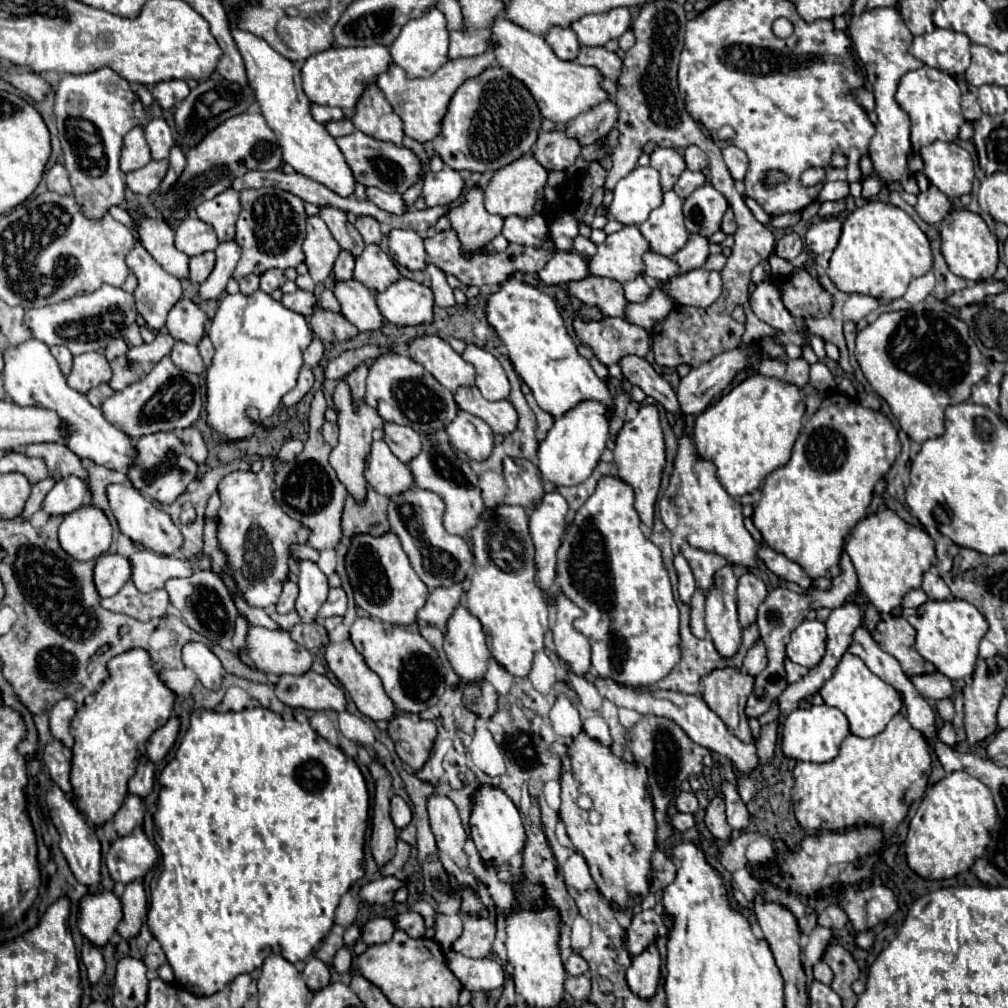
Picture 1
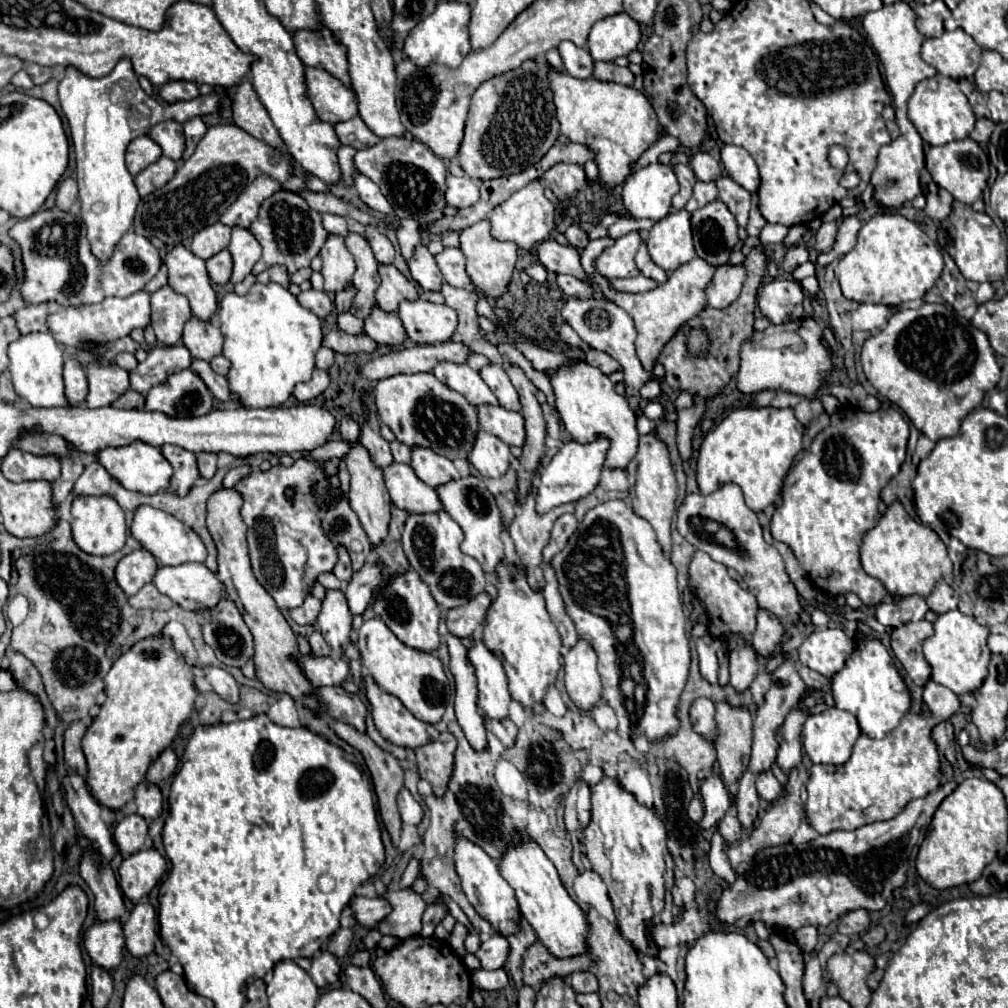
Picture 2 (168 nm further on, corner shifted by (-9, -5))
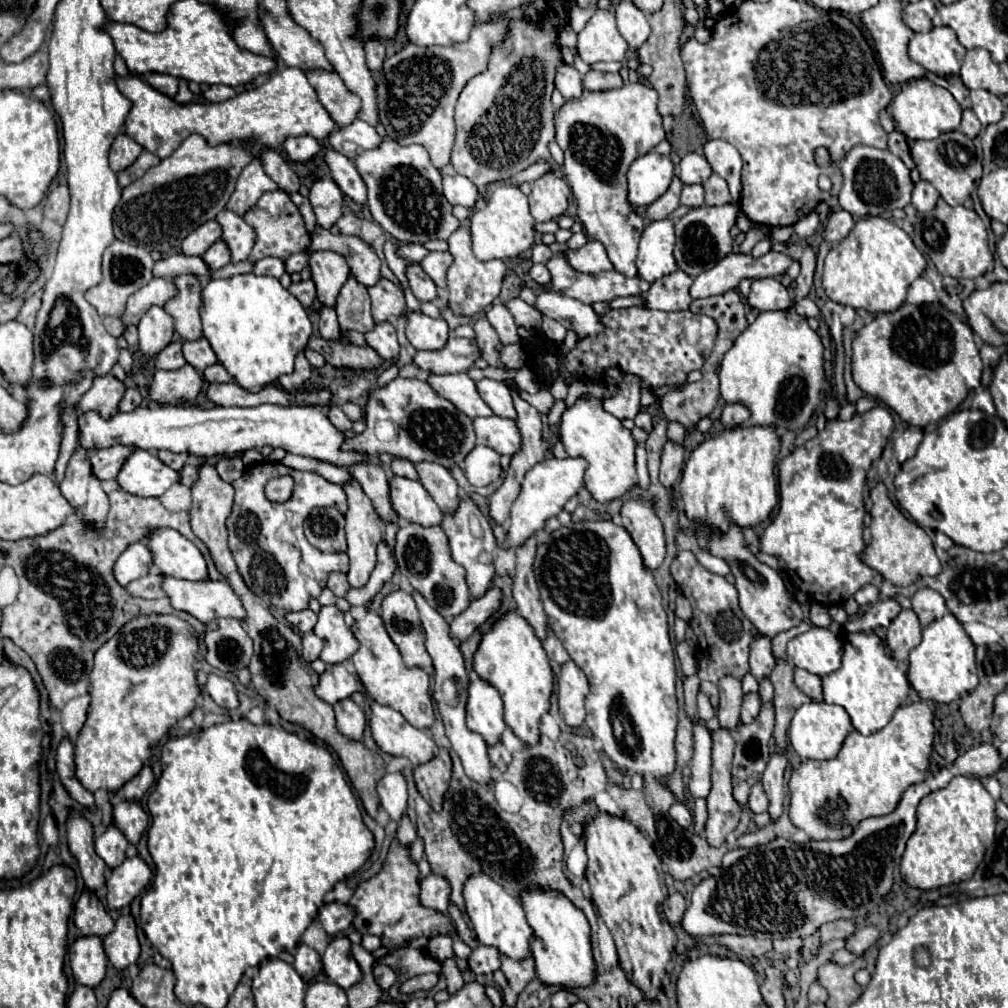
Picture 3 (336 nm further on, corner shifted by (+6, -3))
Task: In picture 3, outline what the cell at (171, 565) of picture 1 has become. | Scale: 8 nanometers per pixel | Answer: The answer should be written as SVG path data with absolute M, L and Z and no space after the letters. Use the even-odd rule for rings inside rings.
M165 576L163 590L171 598L171 606L175 610L185 610L203 624L215 618L245 620L247 616L241 598L227 582L189 582Z

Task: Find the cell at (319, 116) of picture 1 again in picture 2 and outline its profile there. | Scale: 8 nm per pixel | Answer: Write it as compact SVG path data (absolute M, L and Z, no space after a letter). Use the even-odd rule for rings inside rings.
M354 116L354 118L346 120L346 122L336 122L334 130L336 130L342 144L352 144L356 150L368 148L368 146L372 146L372 144L376 144L380 140L378 136L374 136L366 128L366 124L362 122L360 116Z

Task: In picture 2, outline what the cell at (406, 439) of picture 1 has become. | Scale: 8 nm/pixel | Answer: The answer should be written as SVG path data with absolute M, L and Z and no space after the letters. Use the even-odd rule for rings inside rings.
M412 446L410 452L412 452L412 460L410 460L412 470L428 486L436 488L438 484L444 484L452 478L460 478L454 464L448 458L436 454L434 450L424 446Z

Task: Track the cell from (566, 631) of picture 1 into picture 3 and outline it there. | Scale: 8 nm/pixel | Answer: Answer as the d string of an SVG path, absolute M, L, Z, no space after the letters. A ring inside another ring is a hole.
M573 660L561 666L559 674L559 712L567 726L579 728L585 720L585 696L589 694L589 682Z

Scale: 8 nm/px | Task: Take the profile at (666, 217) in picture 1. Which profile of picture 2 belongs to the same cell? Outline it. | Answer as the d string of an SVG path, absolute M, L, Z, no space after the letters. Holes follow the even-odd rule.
M672 210L668 216L658 220L646 240L652 260L666 272L690 262L696 256L690 230L690 214L682 210Z

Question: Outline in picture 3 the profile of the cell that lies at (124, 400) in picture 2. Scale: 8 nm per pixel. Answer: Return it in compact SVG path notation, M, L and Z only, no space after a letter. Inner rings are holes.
M129 388L129 390L125 392L121 404L119 404L119 410L121 410L121 412L131 412L131 410L135 410L135 408L141 406L141 404L143 404L141 392L135 390L135 388Z

